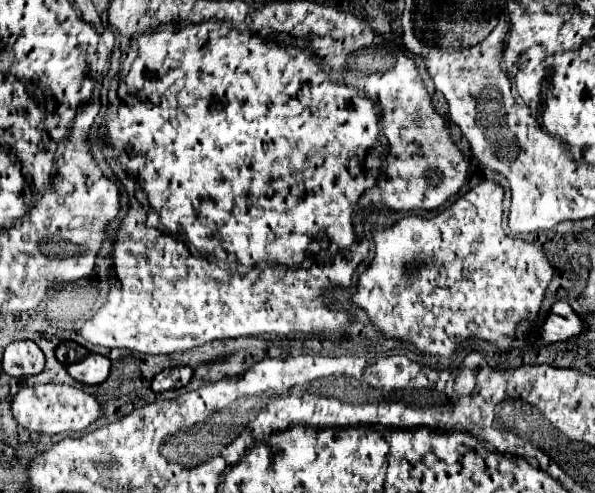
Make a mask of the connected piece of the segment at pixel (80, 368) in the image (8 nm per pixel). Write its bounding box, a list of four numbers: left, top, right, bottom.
[67,354,111,384]

